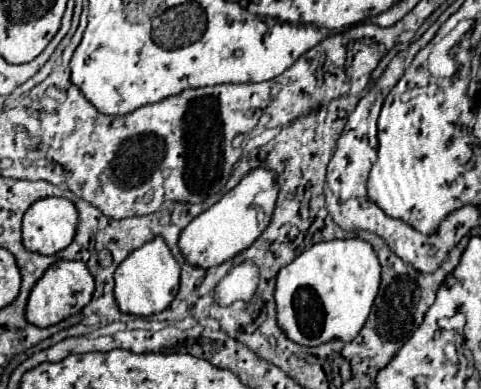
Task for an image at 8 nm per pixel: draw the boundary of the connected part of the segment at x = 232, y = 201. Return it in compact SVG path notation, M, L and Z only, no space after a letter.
M265 168L251 170L247 176L241 178L241 182L233 190L229 190L219 202L201 212L181 230L179 250L183 258L187 258L191 266L199 268L219 266L225 260L233 258L235 254L251 246L259 238L259 234L267 228L271 214L275 210L275 200L277 200L275 174Z

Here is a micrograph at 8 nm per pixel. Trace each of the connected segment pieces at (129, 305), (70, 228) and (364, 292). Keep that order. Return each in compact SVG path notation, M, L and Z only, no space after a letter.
M161 236L131 252L115 270L115 300L123 314L151 316L163 312L179 290L179 264Z
M41 198L23 216L23 246L29 252L57 254L71 244L79 216L67 198Z
M349 238L313 244L277 274L277 324L289 340L301 346L319 346L333 338L349 342L363 328L379 282L381 266L369 242Z

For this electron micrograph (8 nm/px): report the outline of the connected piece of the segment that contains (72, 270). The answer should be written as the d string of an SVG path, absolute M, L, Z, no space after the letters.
M57 260L55 264L51 264L51 268L47 268L47 272L31 288L31 294L27 300L27 310L25 310L27 322L33 326L39 326L39 328L47 328L51 324L61 322L63 318L73 316L91 300L93 286L95 286L93 276L83 262Z

